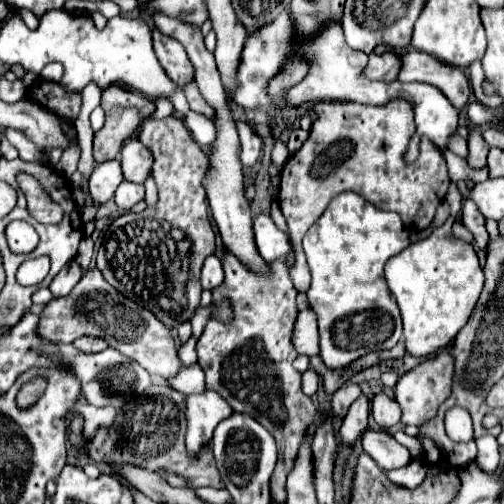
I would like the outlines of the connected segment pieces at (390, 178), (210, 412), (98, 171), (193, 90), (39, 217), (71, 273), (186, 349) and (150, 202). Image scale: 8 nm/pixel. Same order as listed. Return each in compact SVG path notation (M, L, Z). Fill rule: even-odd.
M394 99L394 103L386 103L386 107L318 101L314 103L312 111L312 131L304 145L284 163L278 191L278 203L286 217L288 235L296 253L296 263L290 269L290 277L298 291L308 291L311 284L310 269L302 251L302 237L336 195L354 191L374 207L398 213L404 227L416 231L426 229L432 223L436 207L444 201L448 191L446 185L450 185L442 151L426 137L422 137L418 161L414 165L402 165L402 155L416 131L414 111L410 111L410 105L402 103L402 99ZM346 141L352 145L352 155L348 159Z
M206 389L206 391L196 393L196 395L186 395L186 421L188 421L186 447L188 447L188 451L190 451L190 453L200 451L200 447L212 439L214 427L216 427L222 419L228 419L232 413L234 413L234 411L230 409L230 405L228 405L216 391Z
M112 159L112 161L96 165L96 169L94 169L90 179L92 179L90 195L94 197L96 203L106 203L108 199L112 199L116 187L122 183L120 163L116 159Z
M194 81L186 85L184 95L186 95L186 99L188 99L188 103L190 103L190 109L192 109L192 111L202 113L204 117L208 117L208 119L212 119L212 121L214 121L214 109L212 109L204 99L202 99L202 95L200 95L200 91L198 91L198 87L196 87L196 83L194 83Z
M20 173L18 175L18 185L26 195L30 215L38 223L60 223L63 217L63 210L60 209L58 203L54 203L48 197L44 187L38 183L38 179L34 179L28 173Z
M76 261L66 263L66 267L62 267L62 271L52 279L50 283L50 291L54 297L64 297L72 291L72 287L80 281L82 277L82 269Z
M190 339L186 345L178 347L178 357L180 357L182 367L190 367L190 365L196 363L196 349L194 347L196 347L194 339Z
M150 175L145 181L144 187L145 187L145 202L148 207L153 207L154 205L156 205L158 201L158 190L152 175Z

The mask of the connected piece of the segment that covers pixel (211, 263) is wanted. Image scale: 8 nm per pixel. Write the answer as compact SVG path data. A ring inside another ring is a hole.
M208 257L204 261L204 267L202 267L202 275L200 275L200 283L202 283L202 289L208 289L212 291L214 287L222 285L224 281L224 271L222 271L222 263L218 257Z

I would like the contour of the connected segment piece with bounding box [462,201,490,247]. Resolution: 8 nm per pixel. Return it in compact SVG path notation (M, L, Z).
M466 201L462 205L462 223L474 235L474 241L478 243L478 247L488 247L490 235L488 235L486 227L484 227L484 219L482 219L478 207L472 201Z

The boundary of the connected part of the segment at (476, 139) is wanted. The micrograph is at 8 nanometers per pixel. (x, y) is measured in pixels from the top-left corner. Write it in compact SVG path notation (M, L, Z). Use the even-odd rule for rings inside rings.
M476 127L470 129L470 133L468 133L468 157L466 157L468 165L473 169L484 167L488 151L490 151L490 147L484 141L482 133Z

